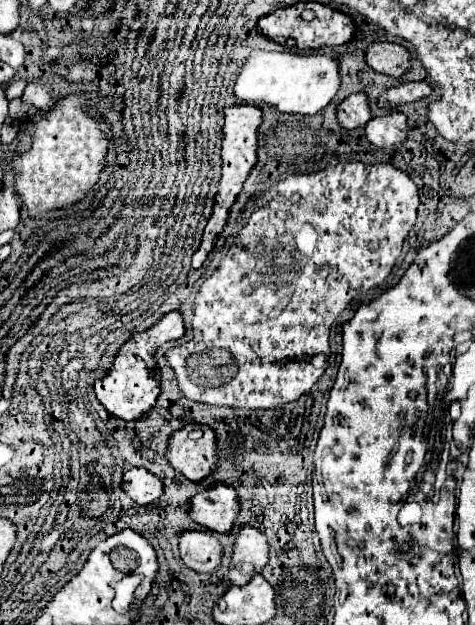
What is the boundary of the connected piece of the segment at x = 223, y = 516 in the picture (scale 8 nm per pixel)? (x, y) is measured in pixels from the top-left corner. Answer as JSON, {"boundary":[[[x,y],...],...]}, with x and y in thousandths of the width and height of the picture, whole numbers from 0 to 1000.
{"boundary":[[[457,771],[444,781],[415,787],[406,797],[398,797],[394,819],[402,832],[411,832],[427,845],[482,851],[499,822],[499,790],[486,778]]]}

